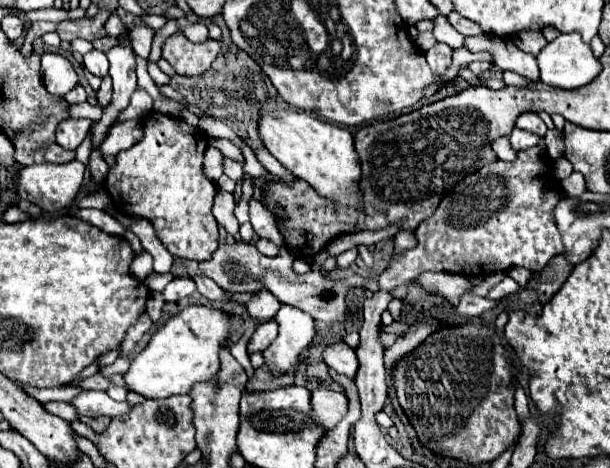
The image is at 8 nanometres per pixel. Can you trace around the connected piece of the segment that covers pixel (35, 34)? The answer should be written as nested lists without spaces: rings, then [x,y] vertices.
[[[43,21],[33,22],[29,31],[25,36],[25,41],[21,48],[21,53],[25,57],[29,57],[32,53],[27,53],[27,52],[32,51],[33,49],[32,44],[34,40],[40,38],[41,36],[43,36],[48,32],[54,32],[54,31],[56,31],[56,28],[46,28],[46,22]]]

